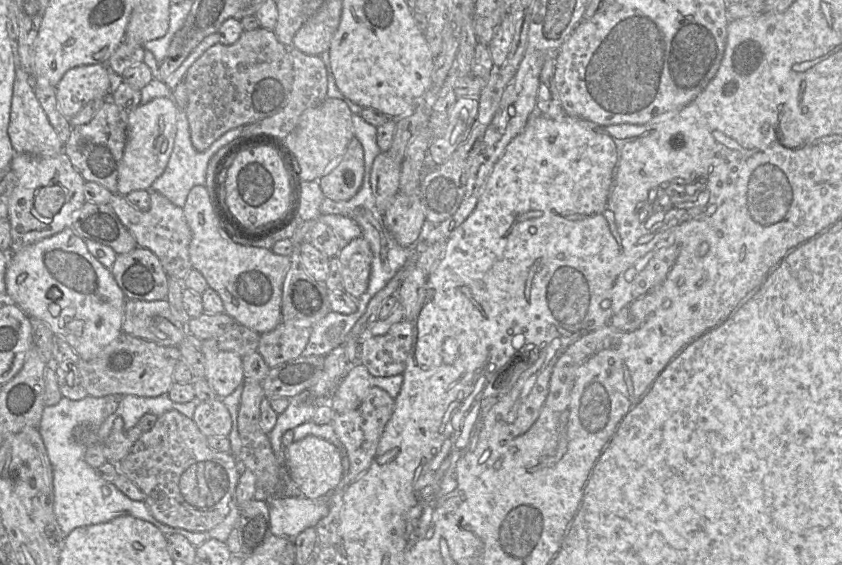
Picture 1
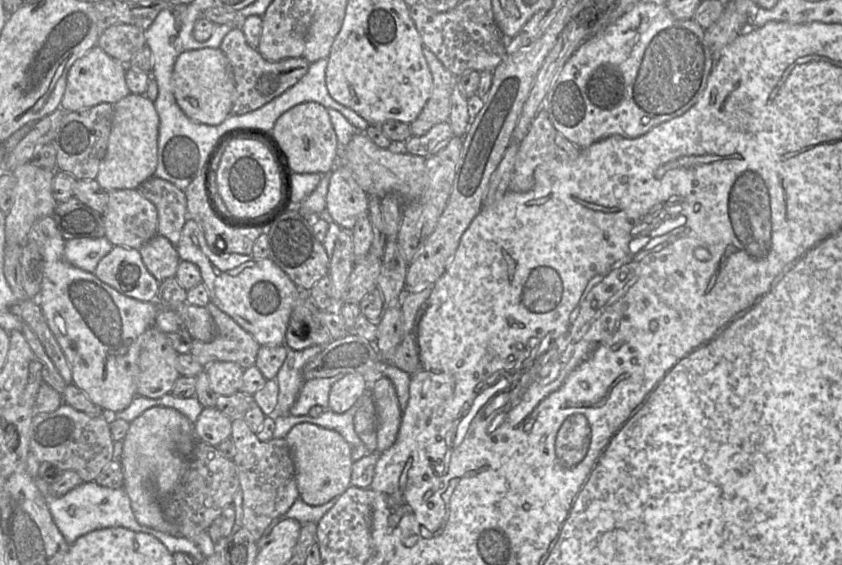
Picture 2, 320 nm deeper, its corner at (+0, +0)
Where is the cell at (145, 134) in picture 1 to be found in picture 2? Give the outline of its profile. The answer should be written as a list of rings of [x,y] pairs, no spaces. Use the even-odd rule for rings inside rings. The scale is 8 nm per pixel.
[[[131,93],[114,104],[108,146],[96,177],[102,189],[107,192],[137,189],[146,180],[155,177],[158,131],[159,116],[154,102],[144,95]]]

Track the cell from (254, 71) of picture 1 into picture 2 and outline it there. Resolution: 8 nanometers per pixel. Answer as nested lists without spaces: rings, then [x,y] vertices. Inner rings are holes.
[[[240,26],[233,28],[223,38],[219,49],[229,60],[234,82],[235,98],[231,113],[242,115],[269,103],[294,86],[308,71],[310,63],[304,58],[287,58],[272,62],[264,59],[259,51],[252,48]]]

